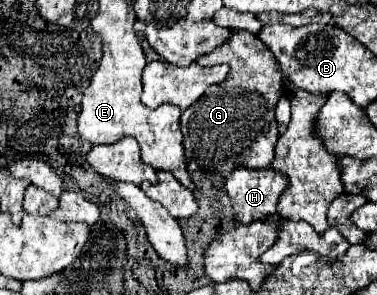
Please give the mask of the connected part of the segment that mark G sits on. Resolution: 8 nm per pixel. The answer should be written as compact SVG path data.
M233 30L233 36L229 42L221 44L221 48L215 48L213 52L201 56L197 60L199 64L221 64L227 62L231 66L227 78L223 84L207 88L207 92L189 108L181 114L181 130L183 130L183 142L185 142L185 152L187 152L187 164L189 172L203 170L205 174L221 174L227 178L237 166L247 166L247 168L267 168L273 162L273 150L275 142L279 138L279 126L275 120L275 106L279 98L283 96L283 80L281 80L281 68L275 60L275 56L265 48L265 44L255 36L245 30Z

